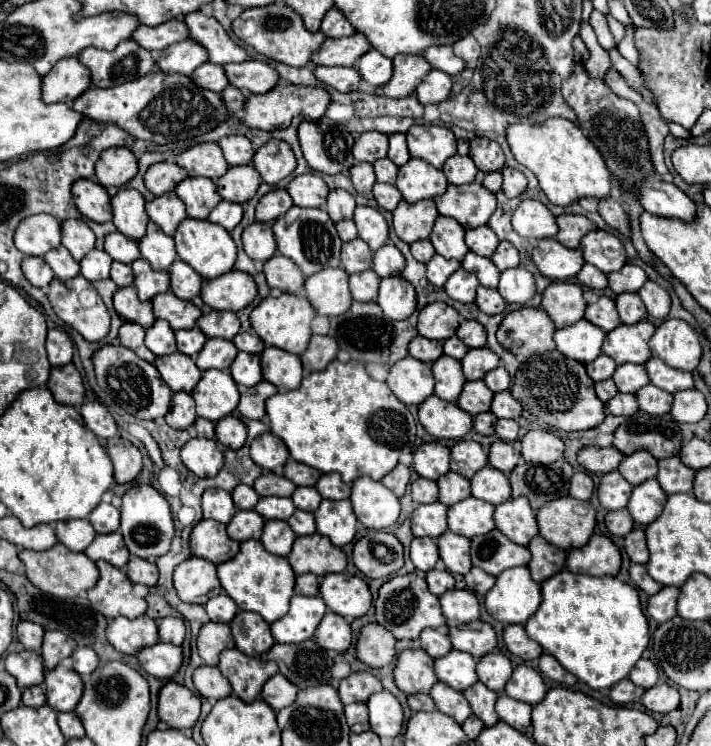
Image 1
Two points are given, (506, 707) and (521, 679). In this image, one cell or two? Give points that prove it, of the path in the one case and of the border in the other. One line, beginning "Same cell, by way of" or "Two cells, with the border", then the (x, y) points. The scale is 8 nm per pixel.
Two cells, with the border (505, 693), (506, 696), (509, 696), (514, 700), (521, 700), (522, 702), (527, 702), (532, 706)

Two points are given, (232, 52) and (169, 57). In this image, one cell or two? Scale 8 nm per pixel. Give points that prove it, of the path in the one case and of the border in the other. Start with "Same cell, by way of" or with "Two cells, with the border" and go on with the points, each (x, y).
Two cells, with the border (189, 39), (191, 39), (191, 41), (198, 42), (200, 46), (203, 46), (203, 49), (206, 49), (207, 61)

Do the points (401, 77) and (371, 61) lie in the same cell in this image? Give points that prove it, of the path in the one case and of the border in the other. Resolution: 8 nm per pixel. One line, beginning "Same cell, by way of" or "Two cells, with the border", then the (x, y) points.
Two cells, with the border (375, 88), (378, 86), (383, 86), (383, 83), (386, 83), (387, 79), (391, 78), (391, 71), (393, 67), (392, 59)

